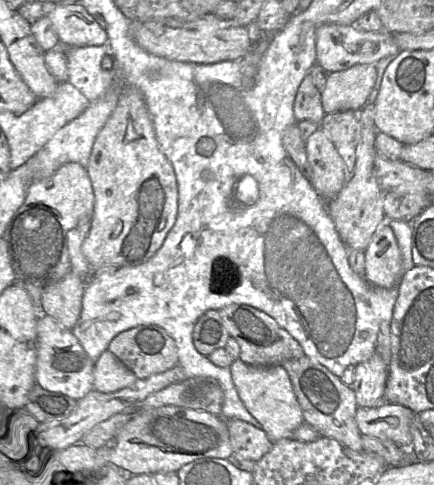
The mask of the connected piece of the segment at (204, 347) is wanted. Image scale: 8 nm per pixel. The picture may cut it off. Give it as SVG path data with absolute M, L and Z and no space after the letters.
M208 310L201 315L192 332L195 349L205 357L216 349L224 348L229 337L217 310Z

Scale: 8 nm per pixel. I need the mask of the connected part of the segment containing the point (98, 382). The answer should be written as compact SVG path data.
M108 349L94 364L93 390L101 393L113 393L130 386L137 380Z

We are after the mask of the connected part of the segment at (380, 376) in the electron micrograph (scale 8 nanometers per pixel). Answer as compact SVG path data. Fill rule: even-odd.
M377 352L356 365L352 389L359 407L374 408L382 402L387 375L387 364Z

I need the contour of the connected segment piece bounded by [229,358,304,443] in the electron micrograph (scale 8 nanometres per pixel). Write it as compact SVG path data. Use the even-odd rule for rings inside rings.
M238 358L229 369L240 400L250 415L260 423L269 440L273 443L292 438L294 431L304 420L292 383L283 366L252 366Z

